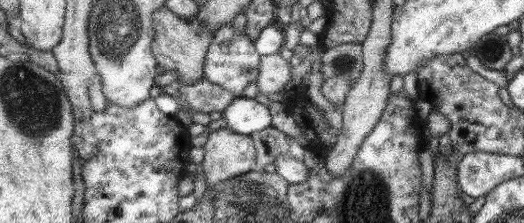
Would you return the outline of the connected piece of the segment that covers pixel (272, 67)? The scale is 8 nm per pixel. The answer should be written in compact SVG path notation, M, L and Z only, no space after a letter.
M279 52L261 55L258 64L258 75L254 80L261 94L282 91L284 84L290 79L291 67L288 60L283 59Z

